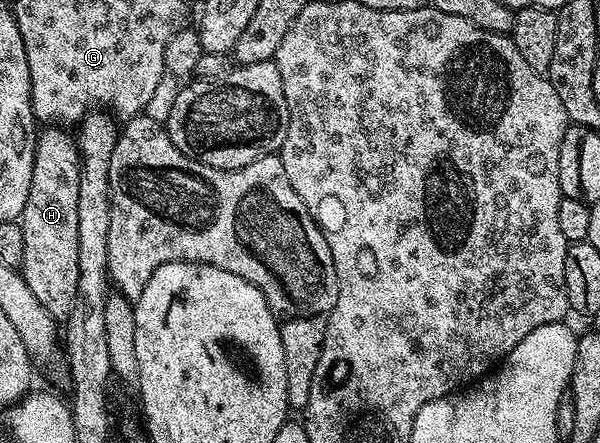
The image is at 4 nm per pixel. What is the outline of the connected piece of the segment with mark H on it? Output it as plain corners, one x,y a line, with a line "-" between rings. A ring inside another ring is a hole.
57,125
40,130
31,188
20,217
23,229
23,261
19,268
35,299
53,319
64,321
75,305
79,283
79,181
81,161
76,138

